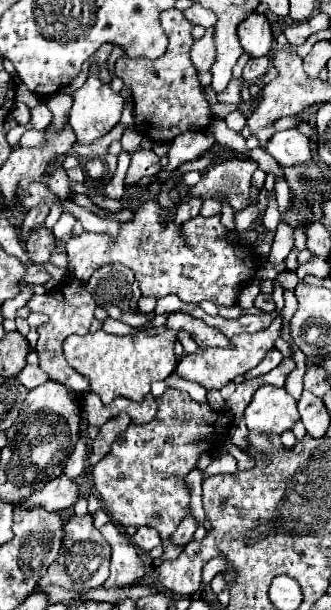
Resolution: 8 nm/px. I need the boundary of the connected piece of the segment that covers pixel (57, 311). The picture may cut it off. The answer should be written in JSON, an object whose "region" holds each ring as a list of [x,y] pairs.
{"region":[[[68,272],[66,280],[60,284],[60,288],[46,292],[46,294],[35,294],[28,300],[26,304],[30,310],[36,312],[44,312],[50,316],[50,320],[42,326],[38,326],[38,352],[40,352],[40,368],[44,368],[44,372],[50,374],[52,380],[62,382],[68,390],[72,392],[88,392],[90,390],[90,382],[88,378],[82,378],[82,374],[78,374],[64,358],[62,354],[62,342],[71,334],[84,335],[90,330],[92,321],[94,320],[94,298],[92,294],[86,290],[84,282],[78,282],[74,278],[72,272]]]}

